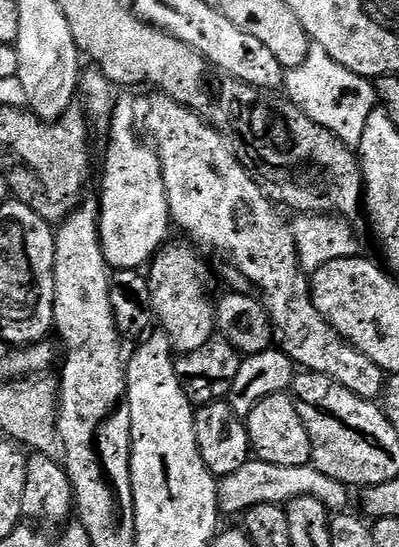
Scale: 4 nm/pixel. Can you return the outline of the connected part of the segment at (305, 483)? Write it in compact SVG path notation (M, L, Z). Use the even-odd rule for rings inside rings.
M255 457L249 458L248 463L242 465L242 469L238 469L238 473L223 476L219 480L216 492L221 512L225 516L236 515L236 517L243 516L244 512L250 510L254 505L263 503L283 505L289 503L294 497L302 496L318 497L318 501L322 501L322 505L326 505L329 512L340 513L347 508L344 506L347 505L348 495L350 495L349 488L345 487L343 483L326 477L326 473L322 473L317 467L270 465Z

